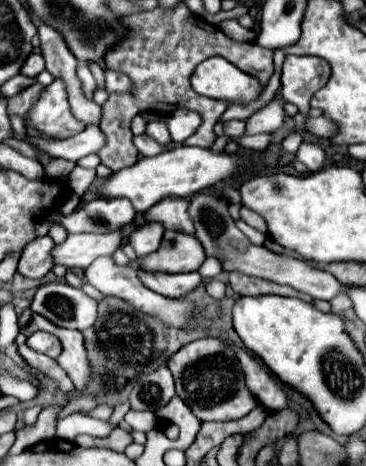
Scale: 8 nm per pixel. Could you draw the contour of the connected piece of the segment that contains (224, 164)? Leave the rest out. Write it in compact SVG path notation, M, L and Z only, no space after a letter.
M175 146L159 156L153 158L139 158L133 166L121 168L119 172L113 172L99 188L97 196L111 200L111 198L127 198L137 212L147 212L151 206L155 206L163 198L189 198L209 186L213 186L219 180L229 178L233 172L241 172L249 168L253 162L245 162L243 166L239 160L227 152L211 152L209 148L197 148L197 146Z

